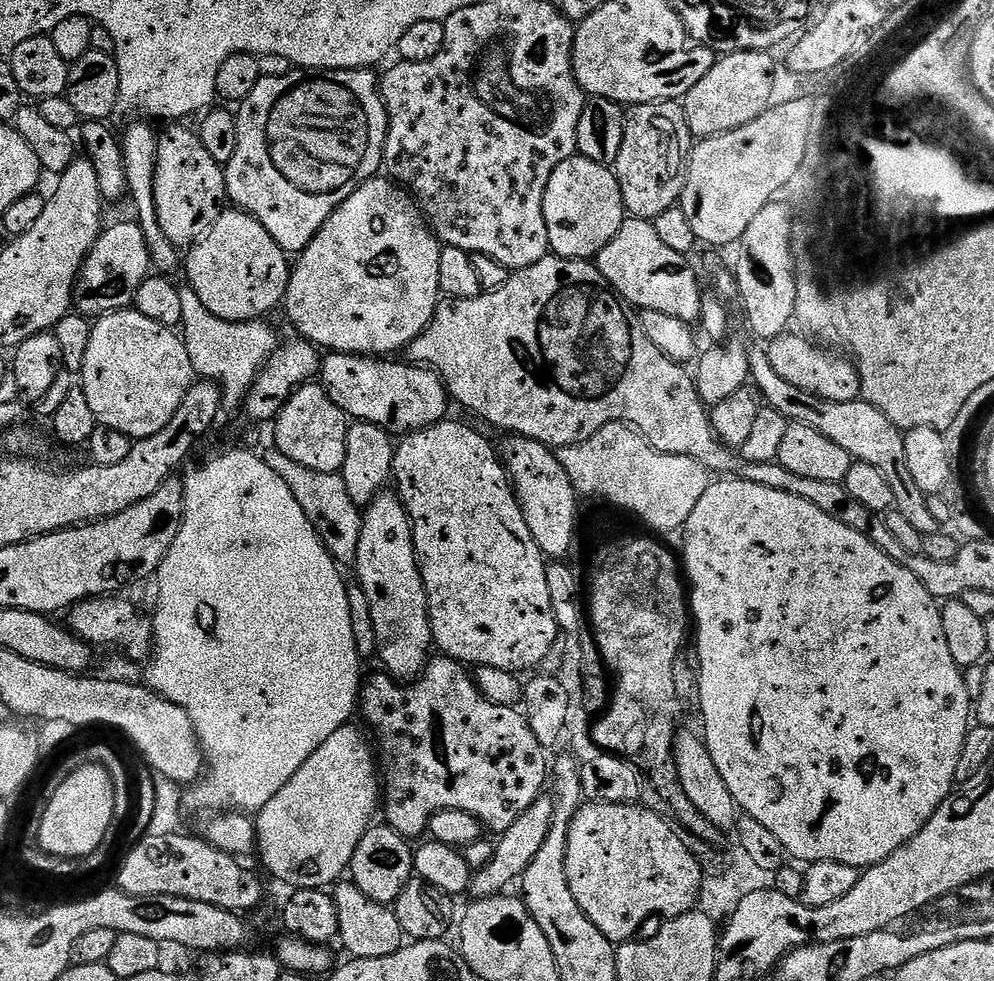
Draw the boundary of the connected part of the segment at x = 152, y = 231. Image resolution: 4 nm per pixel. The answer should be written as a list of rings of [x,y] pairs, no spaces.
[[[136,122],[140,124],[132,124],[122,134],[122,147],[124,154],[124,170],[125,180],[128,183],[127,195],[131,198],[132,204],[136,207],[135,219],[138,221],[142,234],[146,238],[146,246],[148,253],[152,259],[152,268],[160,274],[173,274],[172,272],[180,272],[182,268],[182,252],[174,243],[170,242],[170,238],[166,238],[166,234],[162,234],[162,228],[158,226],[158,212],[156,203],[154,202],[154,174],[156,173],[156,142],[158,139],[157,129],[152,129],[153,125],[148,122]]]

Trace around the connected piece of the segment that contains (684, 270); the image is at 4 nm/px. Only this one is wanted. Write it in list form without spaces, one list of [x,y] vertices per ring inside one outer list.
[[[625,219],[618,234],[606,242],[604,249],[594,258],[594,263],[613,292],[633,309],[661,311],[691,326],[699,321],[702,289],[696,281],[695,270],[688,268],[689,257],[664,245],[652,221]]]

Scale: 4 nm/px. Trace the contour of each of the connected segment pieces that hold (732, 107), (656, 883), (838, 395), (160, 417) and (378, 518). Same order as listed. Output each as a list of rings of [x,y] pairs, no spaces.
[[[729,52],[682,98],[684,117],[693,137],[717,136],[767,112],[772,100],[772,60],[768,52]]]
[[[585,803],[572,816],[572,821],[568,827],[566,854],[564,855],[564,873],[566,874],[566,882],[570,886],[570,894],[574,894],[574,902],[578,902],[578,906],[582,906],[582,914],[586,914],[586,918],[590,918],[590,922],[594,922],[594,926],[598,926],[598,930],[602,930],[602,934],[606,934],[606,938],[613,942],[631,941],[633,937],[639,933],[636,931],[638,931],[639,928],[651,918],[651,916],[660,916],[659,918],[671,918],[673,916],[681,916],[682,914],[693,911],[693,909],[697,907],[700,884],[703,882],[704,869],[701,861],[699,860],[698,862],[694,857],[692,857],[692,852],[687,848],[686,845],[684,845],[683,839],[685,840],[685,837],[681,835],[677,829],[668,826],[662,817],[659,817],[658,814],[654,814],[650,810],[641,807],[639,803]]]
[[[783,334],[767,341],[766,351],[774,374],[778,374],[785,382],[790,382],[790,386],[798,386],[798,390],[814,394],[819,400],[850,402],[860,396],[860,375],[856,373],[855,363],[851,359],[839,360],[838,357],[823,352],[820,349],[823,347],[807,335],[790,335]]]
[[[135,310],[109,312],[92,324],[90,347],[78,373],[90,410],[94,410],[97,425],[110,430],[118,430],[132,437],[133,441],[145,440],[150,434],[158,434],[174,418],[174,410],[182,406],[182,398],[194,383],[194,373],[190,357],[183,340],[173,329],[146,318],[146,314]]]
[[[392,490],[379,492],[362,513],[361,537],[354,561],[355,579],[370,601],[378,660],[384,663],[383,671],[387,675],[400,682],[411,682],[423,672],[430,659],[428,651],[434,648],[428,595],[416,562],[412,519],[399,495]]]

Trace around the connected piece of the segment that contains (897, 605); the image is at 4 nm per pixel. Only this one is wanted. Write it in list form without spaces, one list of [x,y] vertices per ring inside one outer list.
[[[720,478],[709,483],[706,494],[702,494],[698,506],[694,506],[694,514],[690,514],[684,524],[683,536],[682,568],[690,585],[690,612],[694,617],[696,656],[700,659],[702,739],[710,750],[710,758],[714,758],[714,766],[718,766],[718,774],[722,774],[722,782],[726,782],[735,798],[737,809],[754,818],[754,822],[762,822],[762,826],[782,842],[785,853],[791,859],[793,856],[804,860],[805,865],[842,862],[863,870],[890,858],[890,854],[910,842],[910,838],[930,822],[934,810],[953,795],[962,742],[966,742],[974,716],[974,701],[966,694],[963,671],[954,662],[942,630],[941,605],[904,564],[882,554],[882,550],[878,550],[870,538],[862,538],[858,530],[842,526],[838,518],[830,518],[830,514],[806,502],[806,498],[794,498],[794,494],[770,490],[754,482]]]

